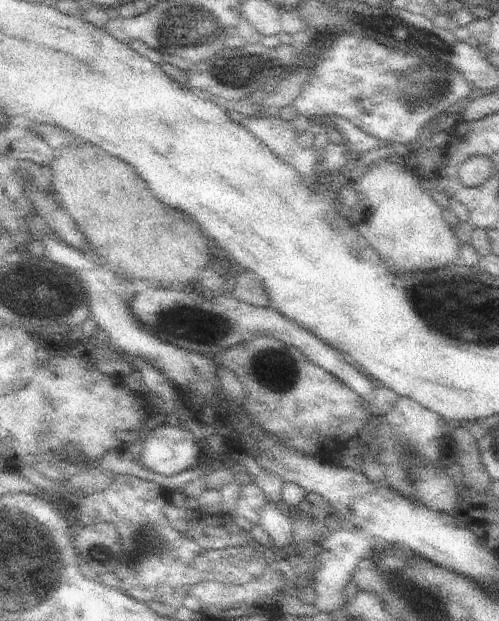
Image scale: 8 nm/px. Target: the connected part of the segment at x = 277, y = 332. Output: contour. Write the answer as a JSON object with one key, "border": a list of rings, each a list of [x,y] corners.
{"border":[[[146,288],[141,290],[130,302],[132,312],[138,320],[142,320],[144,326],[152,328],[152,332],[170,344],[176,344],[180,348],[186,348],[190,352],[216,357],[224,348],[232,348],[240,342],[252,342],[256,336],[272,336],[284,344],[292,344],[298,348],[308,360],[322,366],[330,374],[340,378],[346,386],[352,388],[366,404],[370,404],[372,411],[372,400],[374,400],[374,388],[370,384],[370,378],[360,374],[344,360],[344,354],[332,348],[328,342],[320,340],[318,336],[312,336],[312,332],[304,332],[298,328],[298,324],[284,316],[282,312],[270,307],[264,307],[259,301],[254,304],[246,303],[228,296],[224,293],[209,294],[204,290],[193,292],[187,288]]]}

